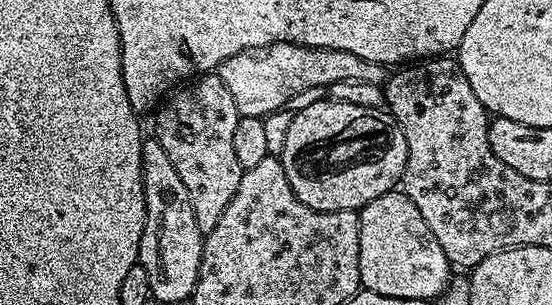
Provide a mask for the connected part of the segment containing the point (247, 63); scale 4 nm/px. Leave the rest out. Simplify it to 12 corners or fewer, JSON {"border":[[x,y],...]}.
{"border":[[275,43],[217,66],[238,117],[269,119],[311,87],[384,86],[387,65]]}

